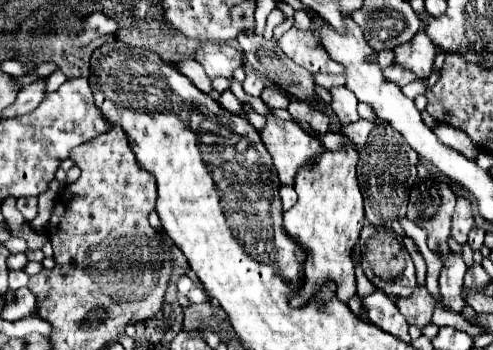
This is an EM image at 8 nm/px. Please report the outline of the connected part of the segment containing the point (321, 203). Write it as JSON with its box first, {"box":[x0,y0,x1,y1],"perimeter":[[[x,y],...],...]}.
{"box":[284,141,364,307],"perimeter":[[[348,141],[336,151],[324,151],[318,163],[302,167],[302,171],[296,175],[294,189],[298,193],[298,203],[284,213],[284,227],[288,235],[306,249],[308,257],[304,269],[304,287],[292,297],[292,307],[302,307],[308,303],[308,299],[326,285],[326,281],[336,283],[338,299],[344,303],[356,293],[356,275],[350,253],[364,227],[364,205],[356,179],[356,163],[358,147],[356,143]]]}

